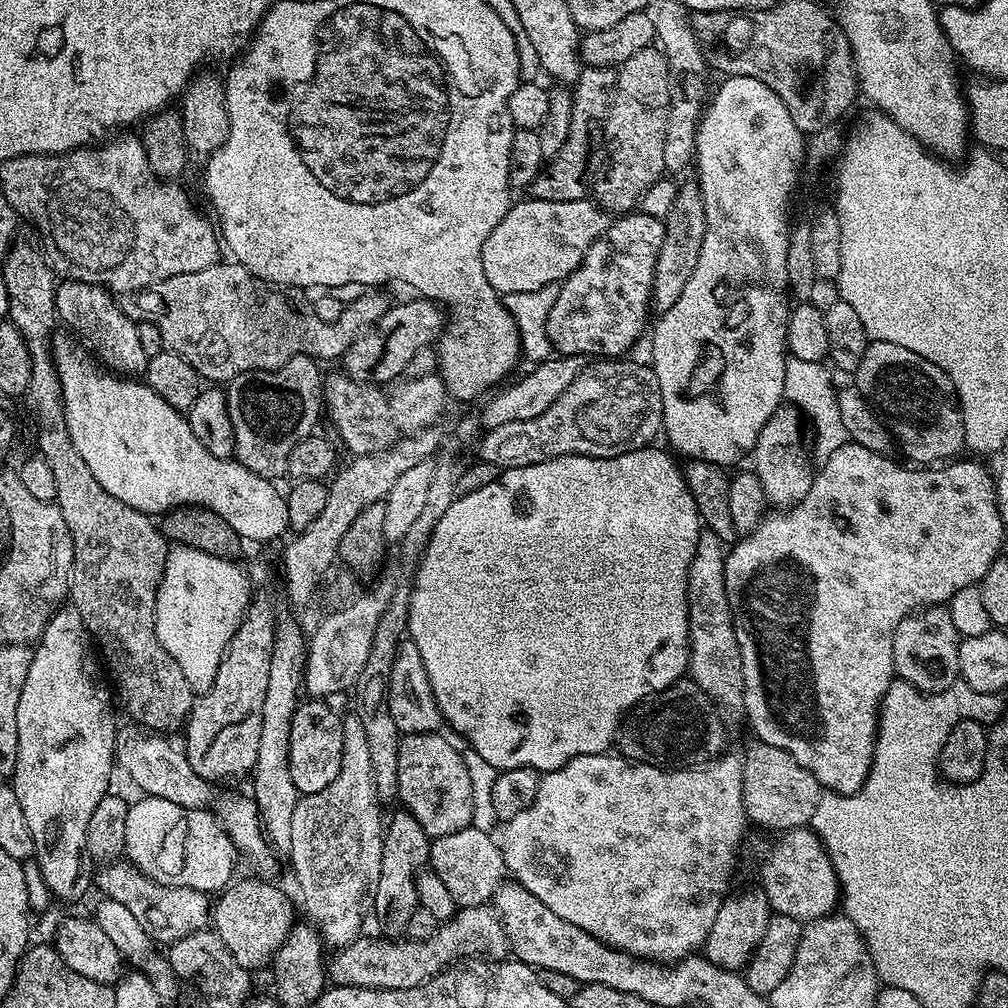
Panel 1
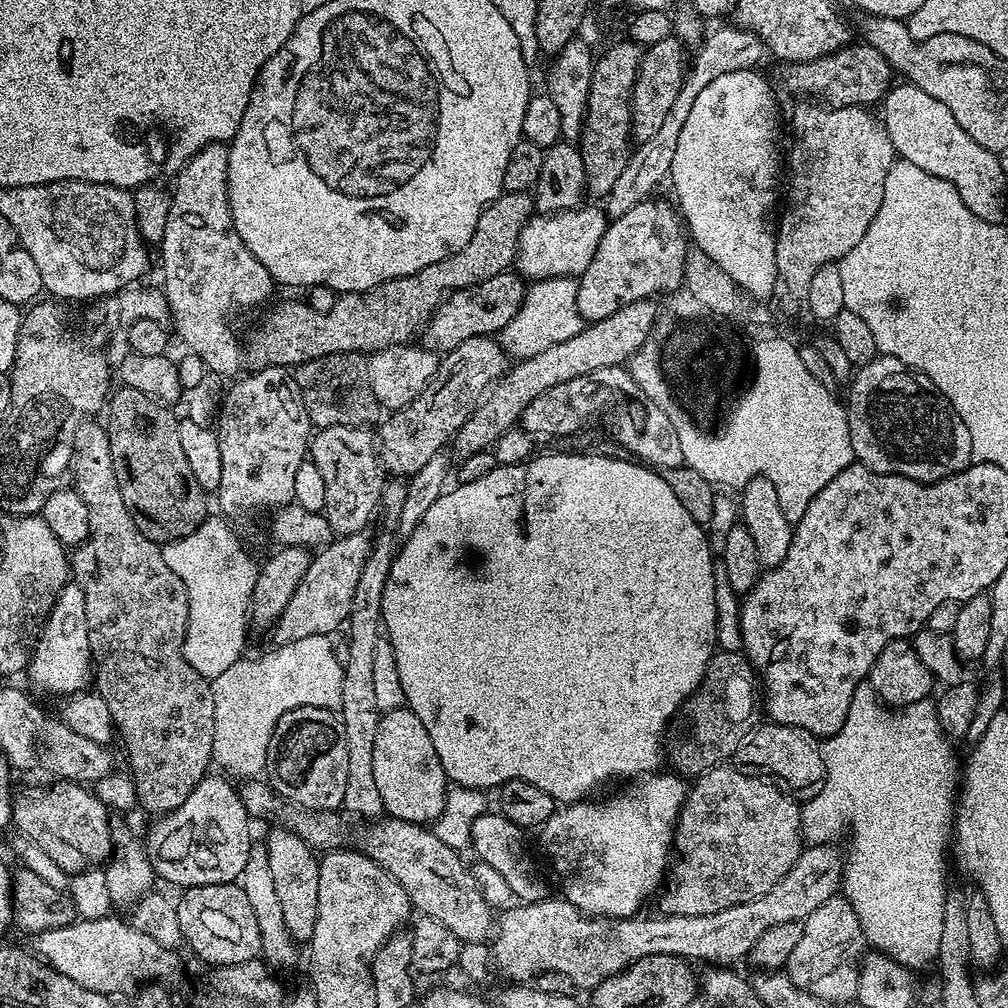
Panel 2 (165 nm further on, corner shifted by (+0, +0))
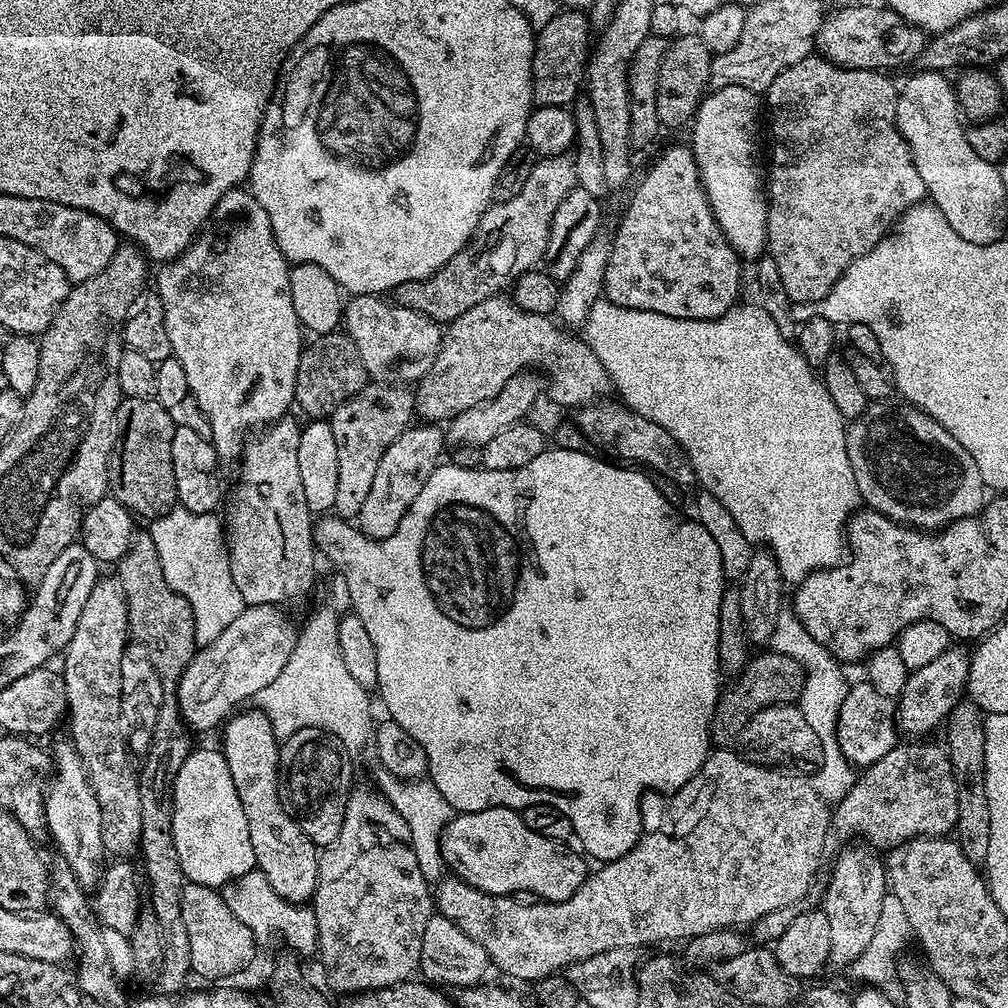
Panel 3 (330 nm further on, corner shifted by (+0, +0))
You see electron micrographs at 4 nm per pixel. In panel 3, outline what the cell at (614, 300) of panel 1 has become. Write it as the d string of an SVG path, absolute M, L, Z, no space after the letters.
M687 143L672 144L669 148L664 148L660 152L660 157L649 166L644 172L644 177L640 181L635 181L636 189L632 192L632 197L628 200L628 205L624 208L624 217L620 220L616 232L612 236L612 249L610 250L610 262L606 266L604 275L603 295L612 303L618 306L632 307L634 310L654 311L656 314L670 315L671 318L680 319L716 319L720 315L735 308L740 296L740 263L742 257L739 252L735 252L712 213L710 202L704 193L704 187L698 174L696 159L691 147Z

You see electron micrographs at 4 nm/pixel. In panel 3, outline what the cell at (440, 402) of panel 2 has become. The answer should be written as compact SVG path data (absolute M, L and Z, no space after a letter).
M504 294L470 306L466 314L443 329L440 353L432 363L432 370L421 376L414 388L415 415L424 422L447 422L462 414L462 410L494 398L510 378L536 366L532 364L541 364L548 371L546 396L556 404L576 410L607 397L604 395L613 385L606 367L583 338L575 336L575 340L562 331L555 319L522 310Z

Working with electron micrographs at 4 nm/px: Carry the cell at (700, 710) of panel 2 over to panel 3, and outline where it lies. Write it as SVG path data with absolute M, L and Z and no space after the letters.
M769 650L761 656L753 655L743 670L735 677L732 685L725 687L716 701L712 719L712 742L716 746L732 746L740 739L740 731L758 714L758 710L775 704L791 704L799 701L804 685L804 667L794 658L786 658Z

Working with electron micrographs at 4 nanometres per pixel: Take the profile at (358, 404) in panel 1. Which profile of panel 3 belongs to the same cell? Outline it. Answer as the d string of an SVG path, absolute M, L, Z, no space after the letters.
M335 332L330 335L315 337L312 344L308 343L301 349L298 374L295 378L295 398L297 409L300 408L309 419L325 419L342 402L350 399L368 383L368 375L362 366L361 356L353 340L344 332Z

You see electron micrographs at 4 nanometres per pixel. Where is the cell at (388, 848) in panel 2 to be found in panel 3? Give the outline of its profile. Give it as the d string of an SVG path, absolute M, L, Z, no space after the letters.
M712 750L709 751L706 762L682 786L678 791L665 795L664 800L659 804L656 800L645 799L642 804L642 831L640 841L631 848L627 854L617 860L609 860L601 863L597 870L589 871L588 877L562 902L532 902L536 904L523 904L523 899L512 896L495 896L489 892L478 890L470 886L459 876L451 874L445 875L445 880L434 888L434 908L437 913L446 918L450 918L459 928L466 930L482 950L486 950L491 967L500 972L505 972L508 976L513 976L516 980L529 980L535 982L547 976L557 975L561 970L567 970L579 960L593 956L598 952L614 950L615 948L626 948L637 950L643 944L656 944L659 940L680 940L687 942L693 936L713 932L719 928L736 928L744 926L740 924L755 925L756 921L766 914L778 908L789 908L795 905L795 900L800 899L812 884L812 879L816 876L816 871L820 868L820 859L824 856L824 847L828 844L828 832L833 831L832 812L829 801L823 800L814 790L811 779L807 775L796 770L785 770L780 766L769 766L767 764L754 764L736 750Z

